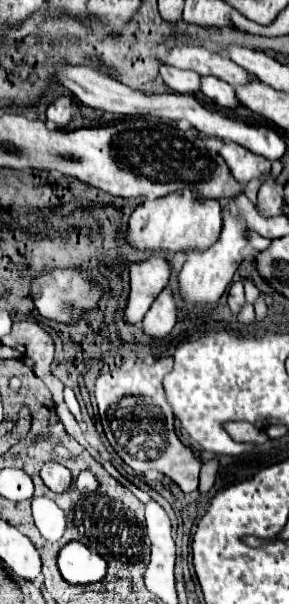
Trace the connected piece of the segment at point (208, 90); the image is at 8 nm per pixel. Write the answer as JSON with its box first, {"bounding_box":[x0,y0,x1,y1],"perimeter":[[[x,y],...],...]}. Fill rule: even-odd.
{"bounding_box":[201,75,239,107],"perimeter":[[[209,75],[201,77],[201,93],[205,97],[209,97],[211,101],[215,101],[217,105],[221,105],[221,107],[239,105],[239,101],[237,101],[237,97],[233,93],[233,87],[229,83],[217,79],[217,77],[209,77]]]}

